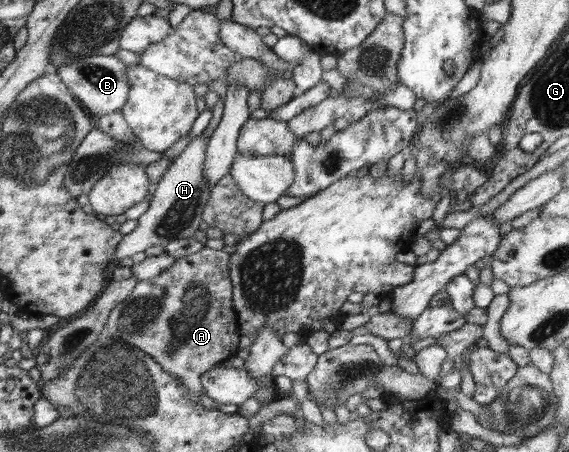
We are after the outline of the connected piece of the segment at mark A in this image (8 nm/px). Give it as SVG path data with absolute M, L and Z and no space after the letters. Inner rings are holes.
M204 246L196 253L178 258L156 277L139 281L130 296L111 309L104 329L104 333L113 341L123 341L133 345L156 360L166 373L181 381L187 395L195 401L199 401L203 390L200 375L239 351L238 343L240 343L241 333L232 299L233 286L229 276L229 255L224 250L214 250Z

